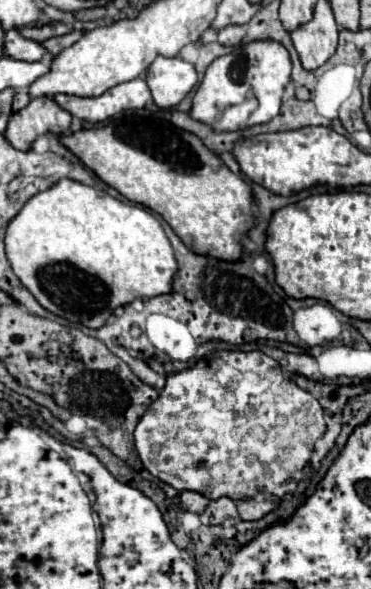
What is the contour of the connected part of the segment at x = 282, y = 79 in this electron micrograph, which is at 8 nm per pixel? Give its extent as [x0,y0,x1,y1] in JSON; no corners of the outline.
[191,41,291,131]

